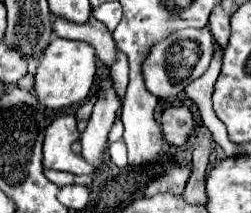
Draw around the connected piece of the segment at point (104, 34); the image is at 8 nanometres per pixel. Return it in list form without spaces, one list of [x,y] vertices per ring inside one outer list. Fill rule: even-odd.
[[[90,16],[90,20],[86,24],[72,24],[66,20],[56,18],[54,20],[54,34],[66,40],[82,40],[86,44],[90,44],[96,52],[96,58],[106,66],[112,68],[116,62],[116,42],[110,34],[110,30],[98,22],[94,16]]]

